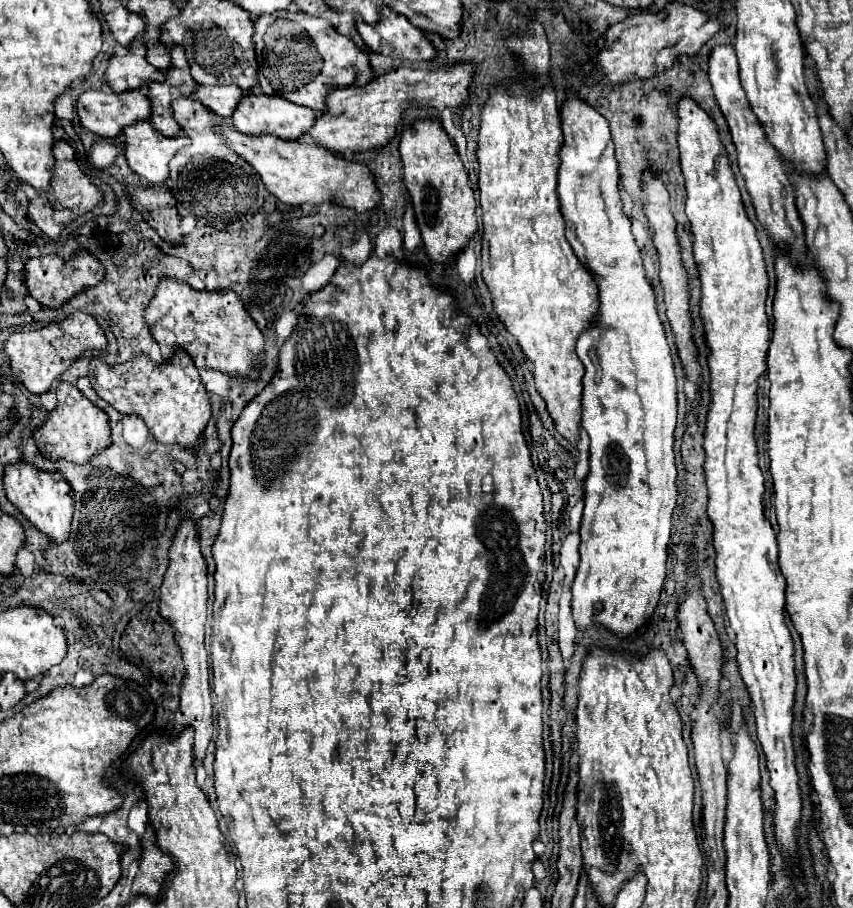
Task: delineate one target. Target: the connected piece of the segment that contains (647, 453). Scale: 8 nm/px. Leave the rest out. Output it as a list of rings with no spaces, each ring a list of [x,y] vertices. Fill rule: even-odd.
[[[569,91],[569,99],[561,107],[561,129],[565,135],[565,143],[561,147],[561,167],[559,167],[559,199],[561,199],[561,213],[567,223],[567,241],[571,243],[575,255],[579,261],[593,273],[597,285],[599,285],[599,325],[585,331],[579,341],[577,341],[577,355],[585,365],[585,375],[583,375],[583,429],[589,433],[591,439],[591,461],[589,461],[589,475],[585,479],[585,509],[583,509],[583,519],[581,519],[581,545],[579,545],[579,567],[571,585],[571,609],[573,609],[573,621],[579,631],[585,631],[591,625],[603,625],[607,631],[611,631],[615,637],[625,639],[633,635],[637,629],[647,625],[651,621],[651,615],[657,607],[659,593],[663,589],[665,581],[665,563],[667,563],[667,543],[671,535],[671,521],[673,521],[673,509],[677,501],[677,469],[675,469],[675,453],[673,453],[673,431],[675,431],[675,421],[677,421],[677,389],[675,389],[675,369],[673,369],[673,359],[669,351],[669,343],[665,339],[665,329],[663,323],[657,315],[655,307],[655,295],[653,289],[645,277],[643,261],[641,261],[641,251],[633,239],[631,233],[631,221],[623,213],[623,203],[621,203],[621,193],[619,193],[619,171],[617,171],[617,159],[615,159],[615,149],[613,149],[613,139],[609,133],[609,123],[601,113],[597,113],[591,105],[581,101],[575,91]],[[591,349],[595,349],[595,357],[591,357]]]

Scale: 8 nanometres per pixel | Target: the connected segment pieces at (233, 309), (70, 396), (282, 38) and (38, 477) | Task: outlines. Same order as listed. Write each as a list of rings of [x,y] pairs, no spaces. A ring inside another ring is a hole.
[[[161,279],[157,295],[151,299],[145,321],[151,327],[151,335],[161,345],[165,359],[171,359],[177,351],[191,355],[197,369],[215,369],[235,377],[259,379],[263,369],[263,335],[255,321],[245,311],[241,299],[231,291],[195,291],[187,283],[175,279]]]
[[[65,381],[59,383],[59,401],[55,411],[47,413],[45,425],[35,433],[37,447],[41,455],[49,459],[65,459],[71,463],[89,463],[95,455],[103,453],[111,445],[111,429],[107,423],[107,413],[95,407],[75,385],[69,385]]]
[[[287,11],[287,19],[275,19],[273,23],[269,23],[269,19],[265,19],[265,17],[259,17],[255,21],[253,39],[257,45],[257,59],[259,59],[259,87],[263,89],[265,95],[285,97],[287,101],[291,101],[295,105],[303,105],[303,107],[325,113],[325,109],[327,109],[325,97],[329,91],[349,87],[349,85],[363,87],[375,79],[367,51],[357,47],[349,37],[339,35],[329,25],[329,21],[321,21],[321,17],[311,17],[305,13],[291,15],[289,11]]]
[[[15,463],[5,467],[5,493],[7,499],[53,543],[61,545],[69,539],[73,521],[73,491],[61,473],[47,473],[35,469],[31,463]]]

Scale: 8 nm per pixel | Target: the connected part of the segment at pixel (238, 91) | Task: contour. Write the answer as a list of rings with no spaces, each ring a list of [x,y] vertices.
[[[221,85],[221,87],[197,87],[197,91],[191,95],[193,99],[201,101],[207,109],[219,113],[221,117],[231,117],[233,109],[237,109],[241,97],[245,97],[245,91],[237,85]]]

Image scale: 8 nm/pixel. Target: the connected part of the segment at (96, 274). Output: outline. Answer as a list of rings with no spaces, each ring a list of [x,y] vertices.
[[[79,251],[73,259],[63,261],[57,255],[29,259],[25,263],[25,281],[31,297],[35,297],[45,307],[61,307],[71,297],[75,297],[81,289],[93,287],[103,281],[103,265],[87,251]]]

